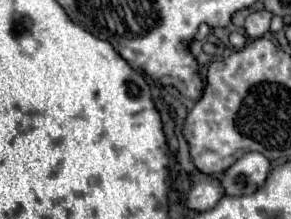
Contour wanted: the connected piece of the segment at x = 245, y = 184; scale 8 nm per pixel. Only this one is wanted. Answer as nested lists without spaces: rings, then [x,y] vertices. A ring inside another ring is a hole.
[[[250,152],[250,154],[242,154],[234,162],[234,166],[230,166],[222,174],[220,184],[226,196],[244,196],[264,186],[268,172],[270,172],[270,162],[262,154]]]

